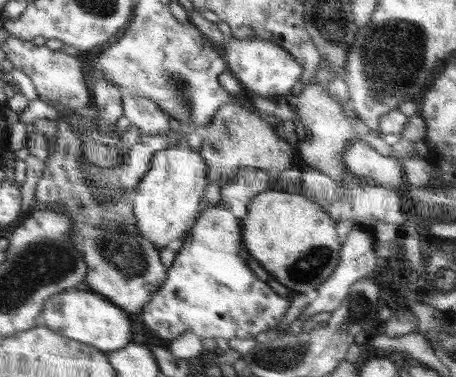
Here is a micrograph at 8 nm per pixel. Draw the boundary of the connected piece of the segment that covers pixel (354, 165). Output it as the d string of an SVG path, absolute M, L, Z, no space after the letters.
M364 141L352 142L343 152L346 169L362 183L392 187L394 190L408 188L400 158L380 155Z

